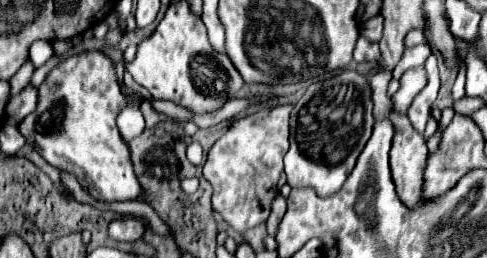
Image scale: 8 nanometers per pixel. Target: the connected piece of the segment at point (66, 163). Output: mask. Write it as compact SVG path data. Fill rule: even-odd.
M87 50L77 56L71 56L69 60L63 60L59 66L55 66L47 74L45 82L39 86L39 92L37 92L37 108L19 124L19 132L27 138L27 142L35 150L39 150L39 154L51 166L77 174L79 182L95 200L103 200L103 202L135 200L141 190L133 172L133 164L129 160L129 148L119 136L119 130L115 124L115 118L125 104L139 106L141 100L125 98L115 78L115 64L103 52Z

